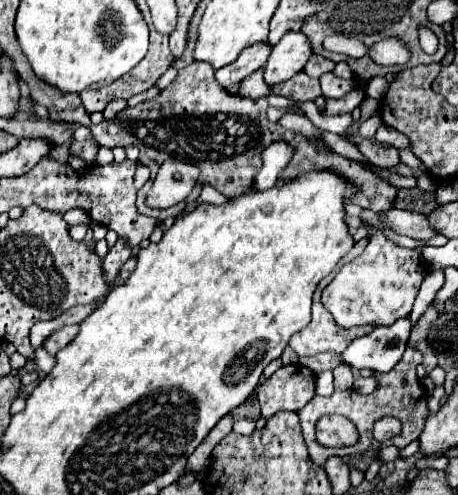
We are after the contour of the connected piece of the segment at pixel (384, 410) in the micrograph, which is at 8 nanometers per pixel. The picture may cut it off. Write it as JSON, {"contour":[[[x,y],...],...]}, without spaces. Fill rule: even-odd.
{"contour":[[[406,347],[402,359],[396,363],[396,367],[390,371],[390,373],[379,373],[373,371],[373,375],[376,376],[378,386],[374,393],[370,395],[362,395],[358,391],[334,391],[330,397],[322,397],[316,395],[306,406],[298,411],[298,417],[300,417],[300,427],[302,427],[302,433],[304,433],[304,440],[307,446],[310,457],[322,465],[330,455],[338,455],[338,457],[344,457],[344,455],[354,455],[354,453],[362,453],[362,451],[368,451],[368,449],[380,449],[382,445],[388,447],[388,445],[398,445],[400,449],[406,447],[410,441],[418,439],[416,433],[420,435],[420,431],[424,429],[424,417],[428,413],[426,409],[426,389],[420,385],[420,379],[416,377],[416,365],[420,365],[422,361],[422,355],[410,347]],[[324,415],[342,415],[346,419],[350,419],[358,433],[360,433],[360,439],[356,445],[352,445],[352,449],[348,447],[340,447],[340,449],[334,449],[334,447],[324,447],[316,441],[316,423],[318,419]],[[382,417],[396,417],[402,421],[402,433],[396,437],[396,439],[388,439],[386,443],[380,443],[374,439],[372,435],[372,427],[378,419]]]}

